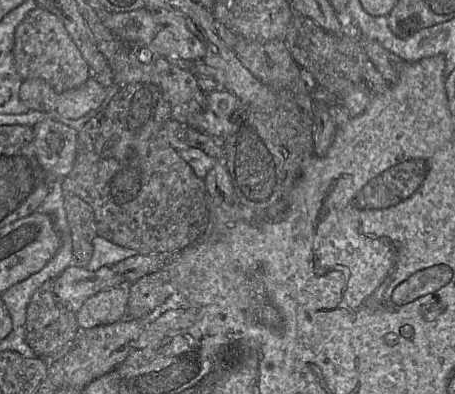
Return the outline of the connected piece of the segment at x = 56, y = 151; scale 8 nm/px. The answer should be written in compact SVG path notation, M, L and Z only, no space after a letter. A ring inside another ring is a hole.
M51 118L37 122L32 128L39 164L52 178L64 178L74 166L78 132Z

